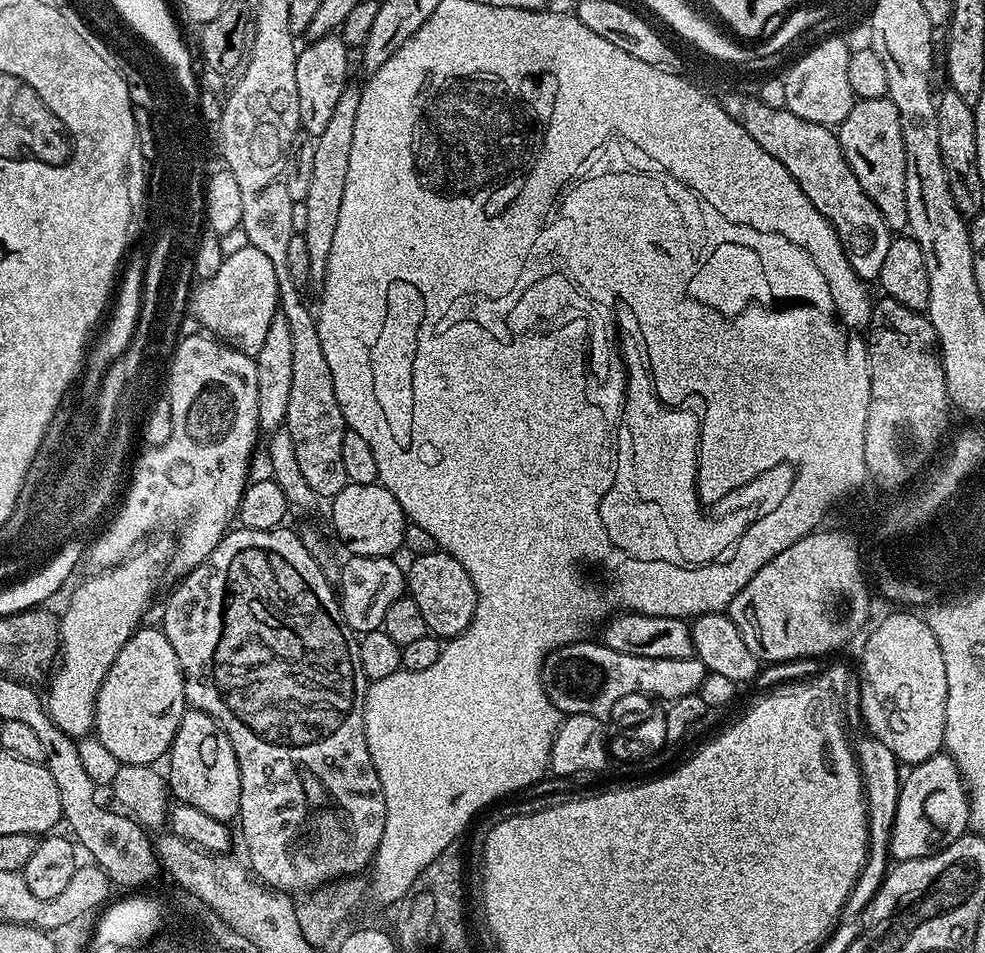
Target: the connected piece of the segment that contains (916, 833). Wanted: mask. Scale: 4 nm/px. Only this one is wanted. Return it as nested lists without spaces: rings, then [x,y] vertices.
[[[937,754],[926,758],[926,762],[913,764],[903,777],[898,794],[898,814],[894,814],[894,830],[892,831],[893,861],[926,858],[954,842],[959,836],[969,831],[968,823],[968,790],[964,777],[960,775],[958,766],[947,754]]]

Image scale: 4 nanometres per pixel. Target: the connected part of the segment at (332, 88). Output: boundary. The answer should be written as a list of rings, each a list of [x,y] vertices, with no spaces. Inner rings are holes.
[[[329,34],[305,45],[305,48],[301,47],[296,53],[295,81],[298,82],[300,128],[307,135],[315,138],[322,134],[322,130],[326,130],[330,117],[334,114],[335,103],[349,85],[350,49],[338,34]]]

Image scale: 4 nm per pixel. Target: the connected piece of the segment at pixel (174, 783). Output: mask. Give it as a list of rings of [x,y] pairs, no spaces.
[[[185,711],[166,757],[166,779],[171,795],[179,803],[196,806],[202,814],[232,822],[240,815],[240,771],[234,746],[214,718],[205,712]]]

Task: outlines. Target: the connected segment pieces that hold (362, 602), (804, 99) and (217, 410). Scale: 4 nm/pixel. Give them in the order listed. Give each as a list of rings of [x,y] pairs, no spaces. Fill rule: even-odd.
[[[390,556],[347,557],[348,561],[340,568],[340,584],[338,580],[338,599],[344,621],[357,634],[375,632],[381,627],[386,618],[386,610],[398,602],[398,598],[406,592],[406,572],[400,568],[399,559]]]
[[[836,36],[814,45],[801,60],[789,66],[788,73],[783,73],[786,86],[784,107],[798,114],[798,118],[806,118],[806,122],[818,122],[818,126],[835,129],[846,118],[846,114],[850,114],[854,103],[848,75],[851,57],[847,42]]]
[[[185,335],[167,361],[166,398],[170,402],[170,418],[174,418],[174,427],[170,430],[170,438],[166,438],[162,446],[148,448],[141,454],[140,461],[132,472],[124,505],[117,510],[108,529],[93,542],[92,548],[90,544],[87,549],[86,560],[93,564],[93,569],[103,570],[122,563],[137,546],[143,545],[153,535],[151,532],[155,528],[160,528],[171,520],[188,520],[188,524],[180,528],[180,548],[178,544],[170,560],[173,574],[176,578],[183,578],[206,558],[210,558],[214,546],[218,546],[218,542],[237,519],[242,494],[250,483],[248,463],[256,448],[256,436],[261,435],[258,422],[258,370],[255,359],[245,352],[229,348],[211,335],[200,335],[204,336]]]

